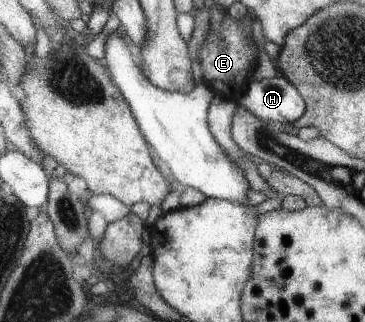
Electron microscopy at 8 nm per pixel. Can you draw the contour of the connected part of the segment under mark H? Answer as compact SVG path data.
M284 75L248 81L237 101L263 121L293 124L305 114L304 97Z

